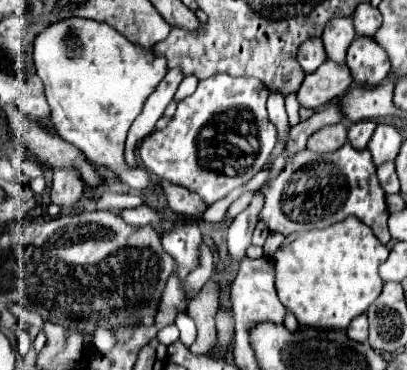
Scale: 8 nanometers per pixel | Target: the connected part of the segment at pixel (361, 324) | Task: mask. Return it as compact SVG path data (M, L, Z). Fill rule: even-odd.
M362 313L358 315L346 329L348 337L354 341L366 341L368 339L368 317Z

